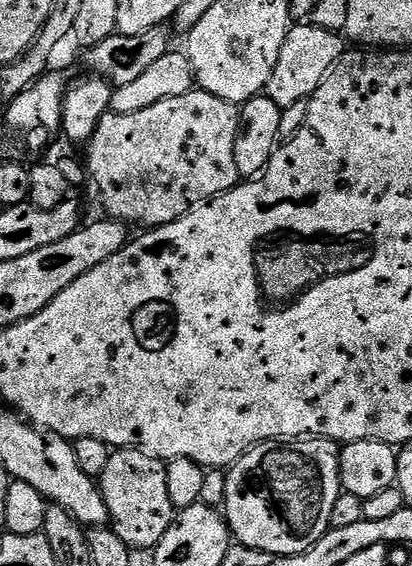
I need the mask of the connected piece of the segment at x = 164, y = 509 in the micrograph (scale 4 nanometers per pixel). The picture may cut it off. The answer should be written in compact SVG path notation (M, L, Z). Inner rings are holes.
M120 448L112 451L109 466L105 466L105 474L98 477L97 483L105 498L110 527L115 529L117 538L121 538L121 542L128 544L133 550L154 550L161 542L161 538L165 538L172 520L177 515L173 502L169 502L169 490L165 486L166 473L166 463L159 457L145 454L137 448Z

